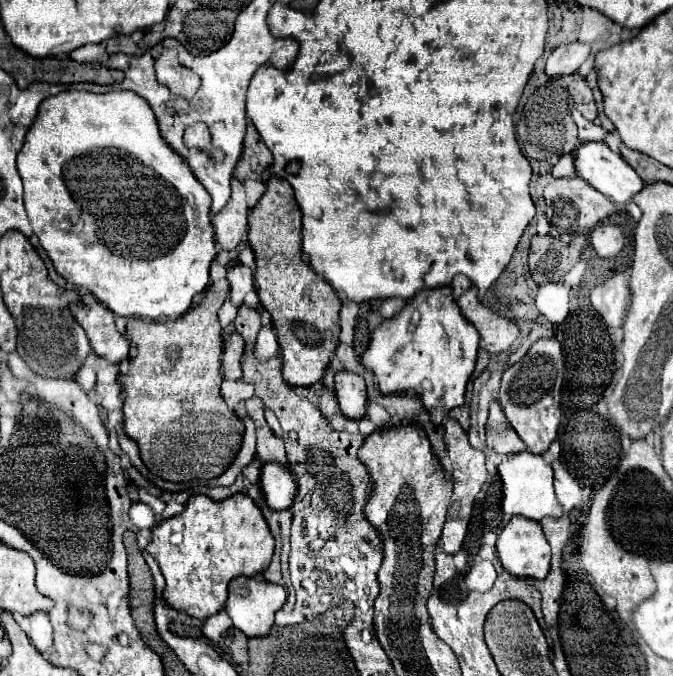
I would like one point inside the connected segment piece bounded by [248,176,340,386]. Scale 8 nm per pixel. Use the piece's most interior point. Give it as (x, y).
(304, 311)

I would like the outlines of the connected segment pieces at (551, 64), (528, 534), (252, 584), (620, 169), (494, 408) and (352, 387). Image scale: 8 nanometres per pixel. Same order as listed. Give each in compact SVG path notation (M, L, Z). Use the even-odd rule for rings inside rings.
M570 42L570 44L562 44L558 46L546 62L546 74L550 78L556 76L564 76L564 74L572 74L576 72L582 62L590 56L590 44L584 42Z
M512 518L496 540L496 552L512 576L544 578L550 570L550 544L534 520Z
M238 576L228 586L228 600L226 600L226 612L234 622L234 628L242 630L246 636L266 636L274 624L276 610L282 608L286 602L286 590L280 584L272 582L258 582L254 578Z
M606 142L580 144L576 150L576 168L578 168L580 178L584 178L588 184L592 184L598 192L602 192L612 202L626 204L644 186L642 178L634 172L634 168L620 156L620 152L610 150L610 146Z
M498 402L490 404L490 416L486 424L486 446L504 456L512 456L524 450L524 442L516 436L514 428L508 424Z
M340 370L334 374L334 388L336 388L336 398L344 416L348 418L366 416L368 398L366 398L366 384L362 376L348 370Z

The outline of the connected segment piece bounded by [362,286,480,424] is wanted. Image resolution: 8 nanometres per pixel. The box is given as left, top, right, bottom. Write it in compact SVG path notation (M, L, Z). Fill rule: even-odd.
M450 286L426 288L424 292L418 292L410 302L406 302L406 306L394 318L384 320L380 326L372 330L368 350L362 354L362 364L378 380L376 384L382 394L406 392L406 388L414 388L422 396L426 410L432 414L432 422L440 424L452 408L464 404L466 382L476 364L478 342L480 342L480 336L476 328L470 322L466 322L464 316L460 314L460 308L452 298L452 288ZM420 304L422 304L422 318L416 322L414 316Z

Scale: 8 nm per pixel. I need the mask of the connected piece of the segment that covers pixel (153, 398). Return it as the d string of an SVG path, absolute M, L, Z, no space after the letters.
M218 280L206 288L206 296L198 306L176 320L152 322L130 318L126 324L126 336L136 348L136 356L130 360L128 370L120 374L124 386L124 432L138 442L140 456L148 470L168 482L190 482L192 478L210 480L224 474L242 444L244 424L220 396L220 356L224 340L216 312L226 298L228 282Z

